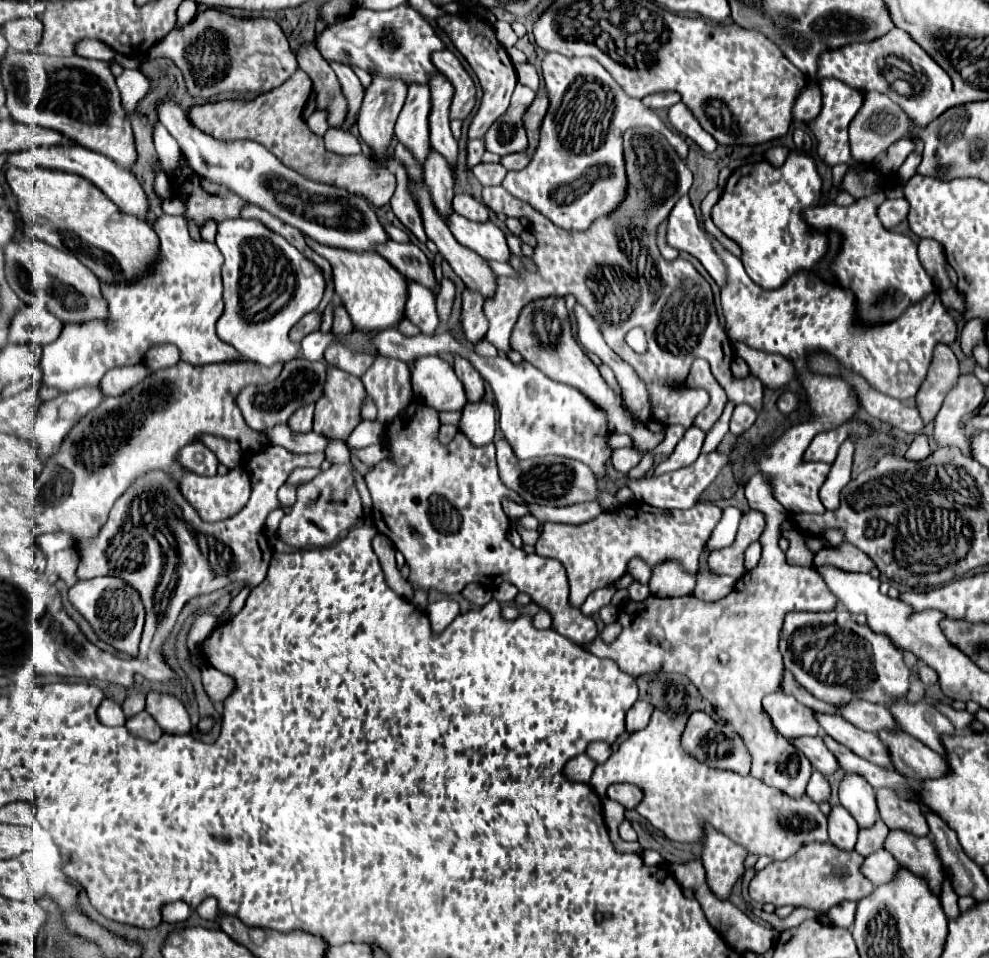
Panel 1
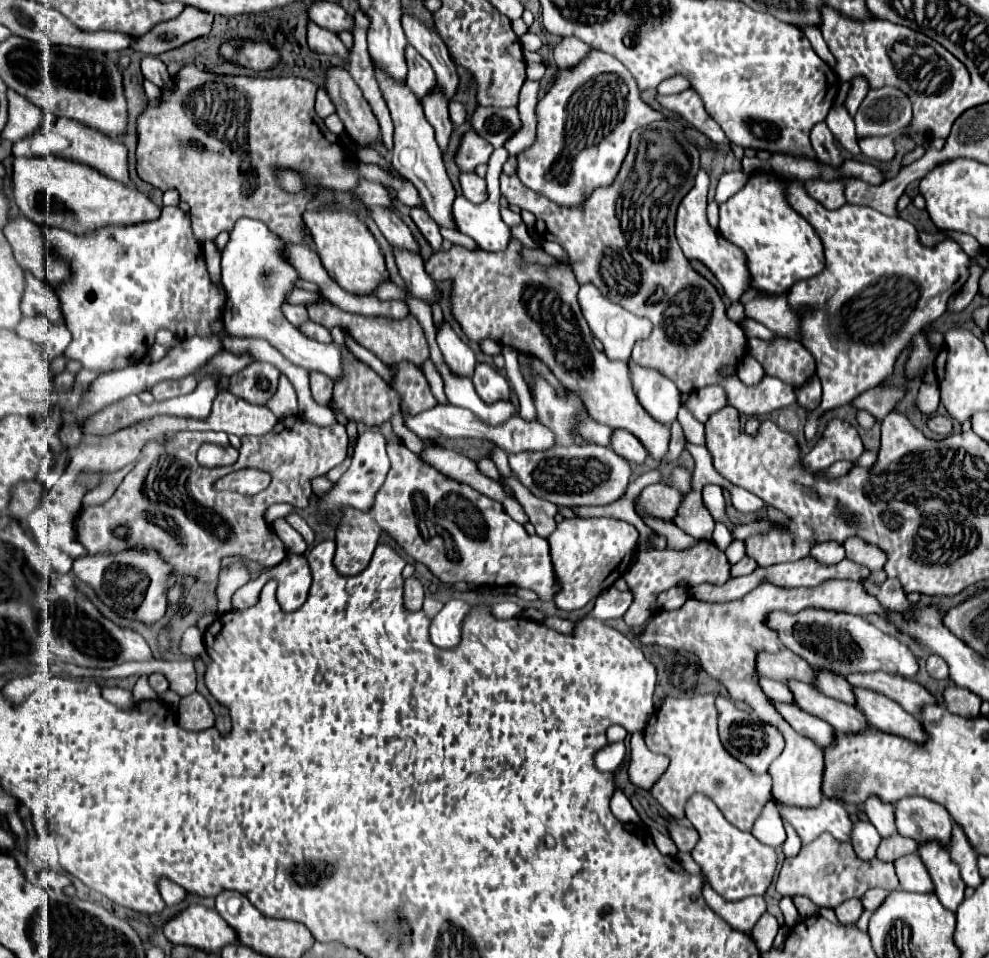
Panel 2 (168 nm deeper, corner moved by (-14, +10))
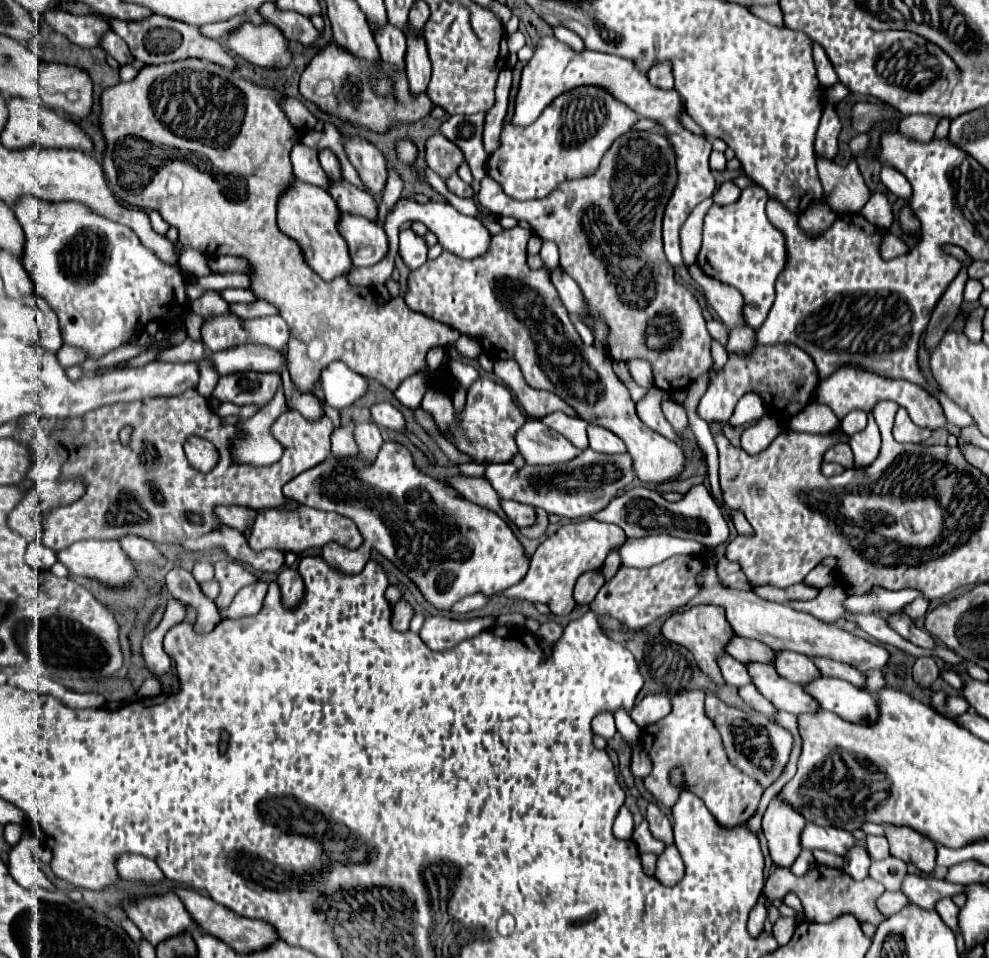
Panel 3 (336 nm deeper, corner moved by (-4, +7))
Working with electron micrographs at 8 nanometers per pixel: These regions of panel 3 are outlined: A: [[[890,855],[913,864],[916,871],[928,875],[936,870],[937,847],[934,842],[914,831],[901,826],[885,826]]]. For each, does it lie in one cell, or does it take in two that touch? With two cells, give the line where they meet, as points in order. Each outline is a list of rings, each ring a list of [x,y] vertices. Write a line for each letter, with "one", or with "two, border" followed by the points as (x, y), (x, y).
A: one

